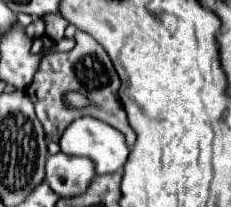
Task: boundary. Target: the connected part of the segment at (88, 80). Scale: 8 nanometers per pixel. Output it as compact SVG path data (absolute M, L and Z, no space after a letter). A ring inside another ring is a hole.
M79 31L75 35L75 39L77 39L75 49L71 49L69 53L61 53L61 51L55 51L55 41L49 35L41 35L41 41L43 41L41 53L43 53L43 57L39 61L39 69L37 69L35 77L33 77L33 83L27 87L27 95L35 105L35 113L37 113L39 121L41 121L47 137L57 143L71 121L79 119L81 115L91 115L91 117L97 117L97 119L109 123L117 131L121 131L127 137L129 147L133 147L137 135L131 129L131 125L127 121L127 113L123 109L123 103L121 103L121 99L117 95L121 81L119 81L119 75L117 75L117 71L115 71L115 67L113 67L113 63L109 59L109 55L87 33ZM67 91L79 91L85 97L89 97L95 105L91 105L87 109L67 109L63 105L63 95Z

